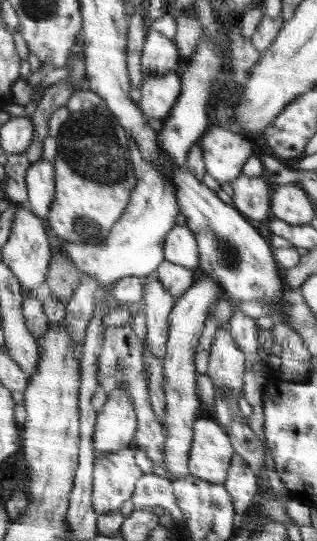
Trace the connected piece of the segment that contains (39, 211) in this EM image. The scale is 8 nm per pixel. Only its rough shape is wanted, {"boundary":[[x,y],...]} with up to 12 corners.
{"boundary":[[41,158],[28,169],[27,203],[47,219],[55,199],[53,162]]}

